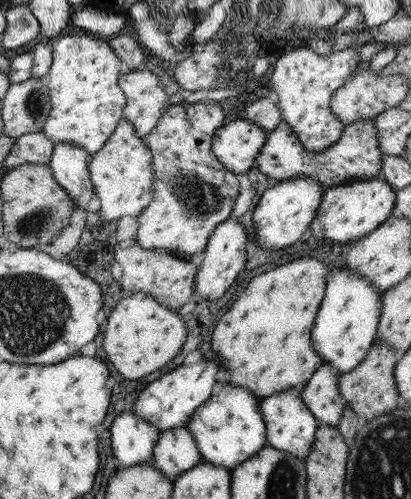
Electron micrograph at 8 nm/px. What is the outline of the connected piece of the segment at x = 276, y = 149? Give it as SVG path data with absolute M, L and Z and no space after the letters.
M361 119L345 126L336 143L317 153L308 152L301 143L297 143L297 137L287 129L287 125L280 122L272 132L267 133L254 166L260 173L277 182L303 177L319 182L324 189L356 181L367 181L376 177L381 168L382 153L377 146L376 136L373 120Z

